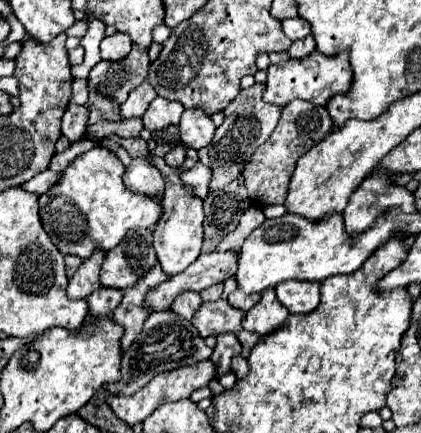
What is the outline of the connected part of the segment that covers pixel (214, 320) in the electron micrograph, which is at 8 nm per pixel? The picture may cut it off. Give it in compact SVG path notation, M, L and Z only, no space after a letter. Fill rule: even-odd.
M215 300L215 302L203 302L199 310L195 312L191 324L199 330L201 338L217 336L221 332L235 332L239 334L241 318L245 312L233 308L227 304L227 300Z

